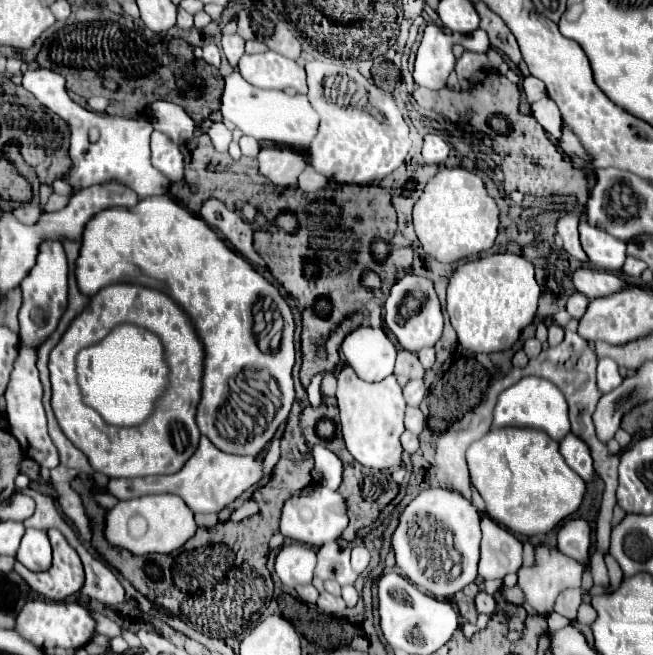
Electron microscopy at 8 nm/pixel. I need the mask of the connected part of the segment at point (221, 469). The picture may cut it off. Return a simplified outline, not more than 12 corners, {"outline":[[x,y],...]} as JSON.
{"outline":[[201,436],[177,474],[111,478],[119,500],[179,494],[221,512],[263,478],[261,456],[221,452]]}

